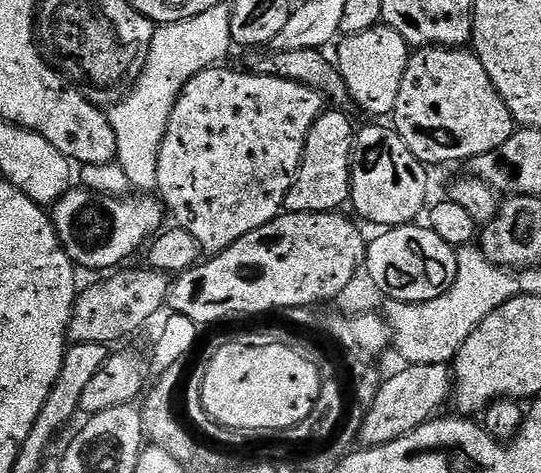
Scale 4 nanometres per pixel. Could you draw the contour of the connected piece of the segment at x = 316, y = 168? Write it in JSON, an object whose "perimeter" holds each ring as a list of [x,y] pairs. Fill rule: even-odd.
{"perimeter":[[[341,109],[326,110],[311,125],[311,133],[305,142],[305,152],[301,168],[297,170],[297,180],[287,193],[284,210],[336,212],[350,202],[351,172],[353,170],[353,144],[355,126]],[[333,110],[333,111],[329,111]]]}

